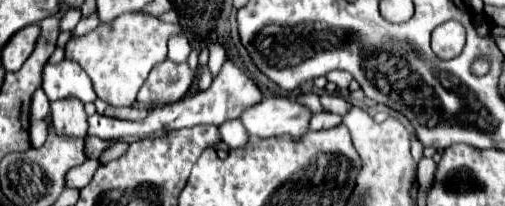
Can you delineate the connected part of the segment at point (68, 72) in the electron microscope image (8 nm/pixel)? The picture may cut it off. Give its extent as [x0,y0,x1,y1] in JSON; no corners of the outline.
[43,60,97,102]

